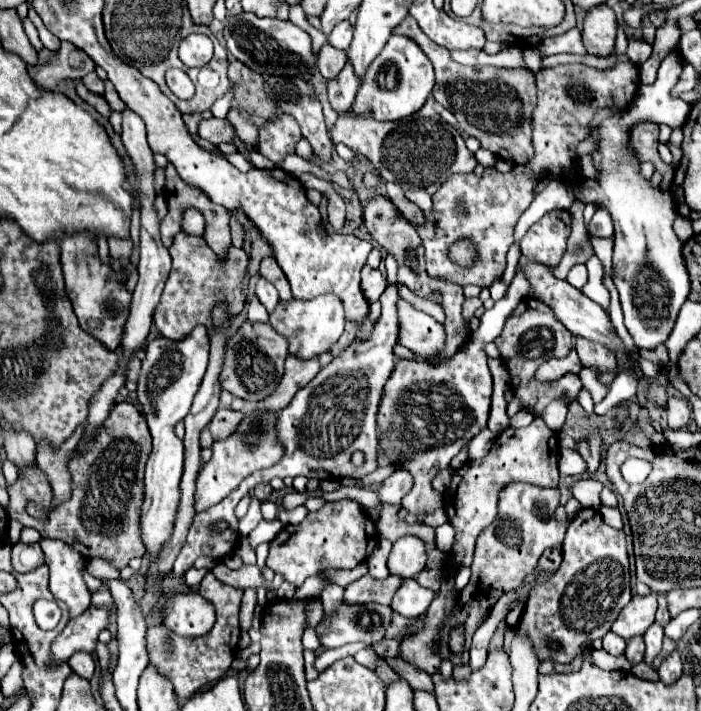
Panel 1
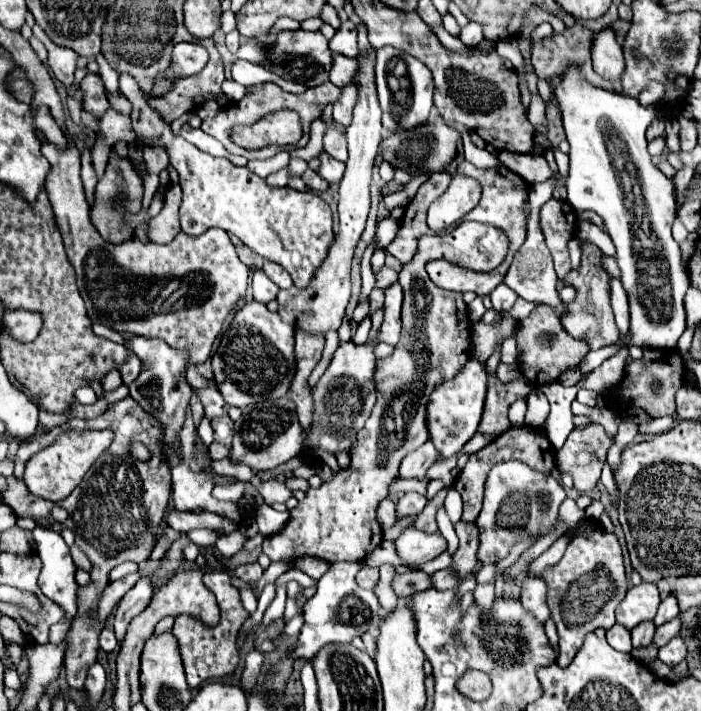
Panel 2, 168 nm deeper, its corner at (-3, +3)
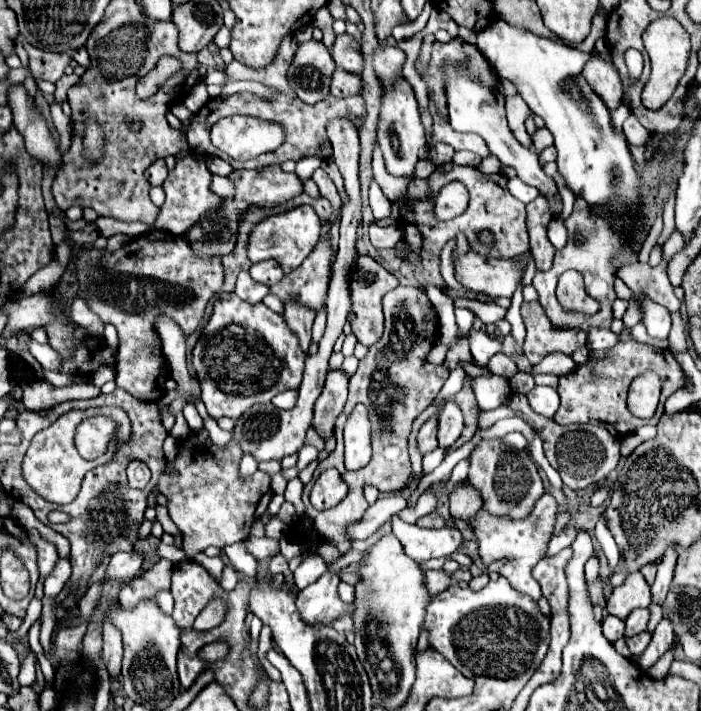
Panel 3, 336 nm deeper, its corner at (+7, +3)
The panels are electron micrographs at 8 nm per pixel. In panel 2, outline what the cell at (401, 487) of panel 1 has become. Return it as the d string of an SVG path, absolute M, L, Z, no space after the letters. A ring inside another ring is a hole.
M428 439L420 449L406 455L406 459L400 465L400 479L422 479L426 475L428 467L438 461L438 457L440 457L440 453Z

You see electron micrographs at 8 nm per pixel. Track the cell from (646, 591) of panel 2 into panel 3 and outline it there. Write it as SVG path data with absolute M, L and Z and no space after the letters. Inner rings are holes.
M642 573L628 575L628 579L614 587L610 599L608 599L608 613L626 619L634 609L638 607L648 607L650 605L650 585L646 583Z

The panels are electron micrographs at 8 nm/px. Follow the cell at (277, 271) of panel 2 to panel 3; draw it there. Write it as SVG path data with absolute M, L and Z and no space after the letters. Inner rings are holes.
M266 259L266 261L254 263L254 265L250 267L250 275L252 275L254 281L264 283L264 285L268 285L268 287L276 285L276 283L284 277L284 273L282 273L280 265L276 263L276 259Z

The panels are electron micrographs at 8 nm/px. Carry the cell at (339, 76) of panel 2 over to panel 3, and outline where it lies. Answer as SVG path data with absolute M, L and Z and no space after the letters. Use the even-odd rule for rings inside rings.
M340 67L334 69L332 73L332 81L330 81L330 93L336 97L344 97L344 95L356 95L362 91L360 85L360 75L356 73L348 73Z

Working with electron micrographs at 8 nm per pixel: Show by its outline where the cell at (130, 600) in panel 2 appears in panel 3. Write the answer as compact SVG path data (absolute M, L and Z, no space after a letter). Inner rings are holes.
M104 621L104 653L102 655L104 655L110 677L116 677L120 673L120 663L122 663L122 635L110 621Z

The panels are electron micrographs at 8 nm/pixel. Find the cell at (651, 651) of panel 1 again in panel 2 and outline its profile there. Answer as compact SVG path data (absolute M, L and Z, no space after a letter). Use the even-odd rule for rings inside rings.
M670 593L670 595L660 603L658 613L656 613L656 617L654 617L654 625L658 627L658 625L662 625L662 623L666 623L666 621L670 621L670 619L674 619L674 617L678 617L678 615L680 615L678 601L676 601L676 597Z

